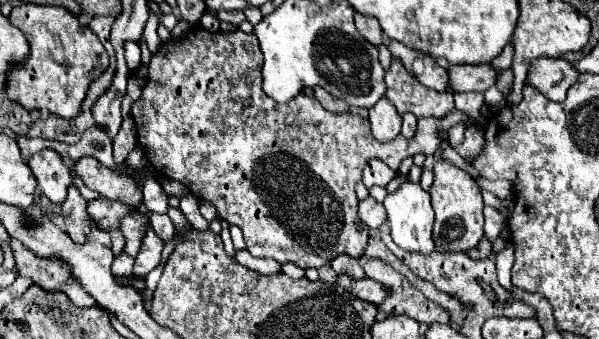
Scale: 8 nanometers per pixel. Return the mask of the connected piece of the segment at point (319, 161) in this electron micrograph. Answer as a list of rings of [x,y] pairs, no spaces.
[[[195,27],[191,31],[187,31],[183,37],[179,39],[171,39],[165,45],[161,45],[161,49],[157,51],[157,55],[151,57],[149,63],[149,75],[147,75],[147,83],[143,87],[141,97],[131,105],[131,115],[137,127],[137,139],[139,145],[145,149],[145,155],[149,159],[149,163],[155,167],[155,171],[181,181],[189,191],[193,191],[193,197],[197,197],[199,201],[209,201],[211,205],[215,205],[217,213],[229,223],[229,225],[237,225],[243,231],[245,243],[247,243],[247,251],[255,257],[271,257],[279,263],[295,263],[301,269],[309,269],[309,267],[323,267],[327,265],[331,259],[335,259],[337,255],[351,255],[355,259],[359,259],[367,247],[367,237],[369,237],[369,229],[365,223],[361,223],[359,215],[357,215],[357,195],[355,195],[355,183],[361,181],[361,171],[365,167],[365,163],[369,159],[379,159],[383,163],[387,163],[393,171],[399,169],[401,161],[407,157],[412,157],[417,153],[423,155],[433,155],[437,151],[437,147],[441,145],[441,135],[449,131],[449,127],[453,125],[467,125],[469,123],[469,115],[463,115],[461,111],[451,111],[451,115],[447,115],[442,119],[434,117],[420,118],[417,121],[417,131],[411,139],[405,139],[403,135],[399,135],[397,139],[393,139],[391,143],[379,143],[373,135],[371,135],[371,125],[367,123],[367,119],[361,119],[357,115],[333,115],[329,111],[325,111],[319,101],[315,97],[307,97],[305,93],[301,93],[299,97],[295,97],[293,101],[279,105],[275,101],[271,101],[267,95],[263,95],[261,89],[261,65],[263,65],[263,55],[257,43],[255,33],[243,33],[241,29],[233,29],[233,31],[217,31],[211,33],[203,27]]]

